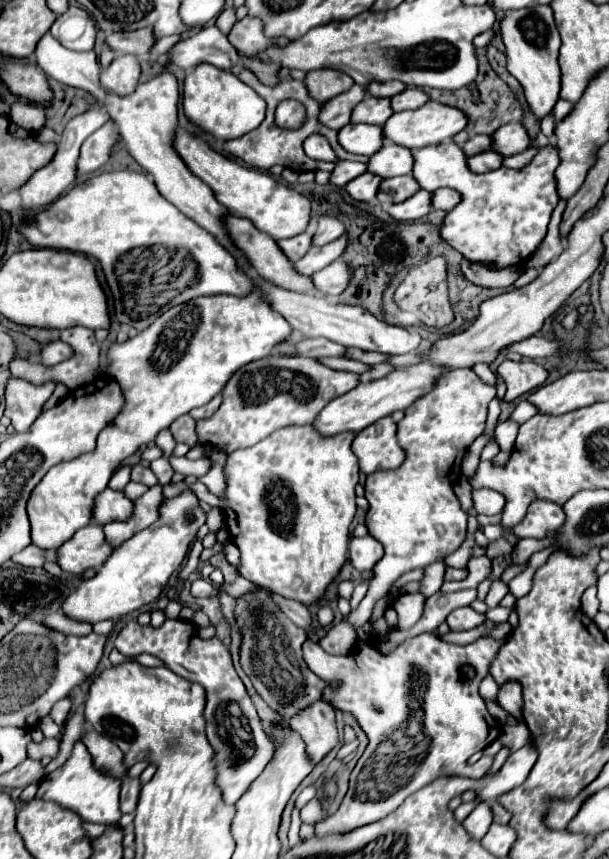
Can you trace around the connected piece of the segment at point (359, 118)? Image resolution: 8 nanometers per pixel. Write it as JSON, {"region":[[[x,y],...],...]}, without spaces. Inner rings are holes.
{"region":[[[366,96],[366,100],[362,100],[354,112],[352,112],[352,122],[368,122],[368,124],[378,124],[382,126],[386,122],[386,118],[390,118],[394,112],[390,108],[390,98],[372,98]]]}

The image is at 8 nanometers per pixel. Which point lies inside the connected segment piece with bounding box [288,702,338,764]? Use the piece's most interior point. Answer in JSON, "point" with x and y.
{"point":[316,725]}

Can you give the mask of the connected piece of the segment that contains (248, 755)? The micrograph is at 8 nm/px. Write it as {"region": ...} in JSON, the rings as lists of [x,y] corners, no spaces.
{"region":[[[136,620],[126,622],[126,626],[116,636],[116,648],[122,654],[136,656],[142,652],[158,656],[174,674],[204,686],[206,690],[206,736],[214,748],[216,762],[216,784],[222,790],[226,804],[236,804],[246,792],[250,782],[264,770],[274,754],[274,746],[264,732],[262,720],[246,692],[244,682],[234,670],[232,656],[220,638],[200,638],[196,626],[188,620],[166,620],[160,628],[150,624],[142,626]]]}

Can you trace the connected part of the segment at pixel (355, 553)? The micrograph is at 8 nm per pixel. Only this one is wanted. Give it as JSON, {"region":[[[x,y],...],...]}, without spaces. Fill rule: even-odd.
{"region":[[[372,536],[350,540],[350,562],[356,570],[372,570],[374,564],[382,558],[382,554],[382,544]]]}

